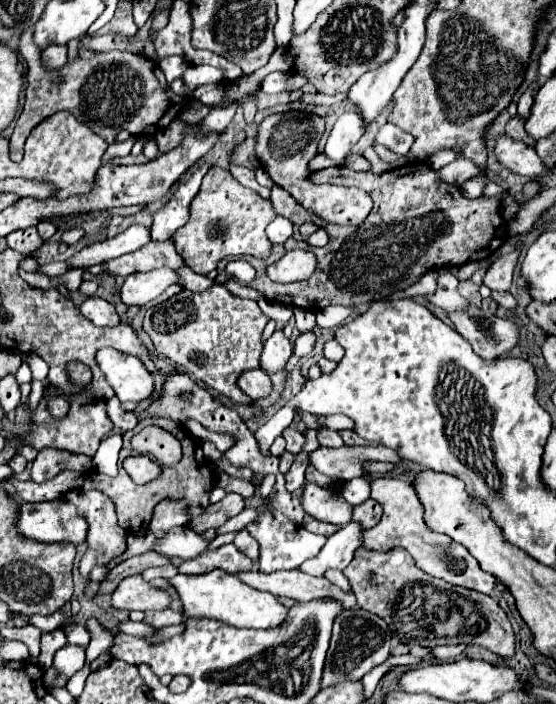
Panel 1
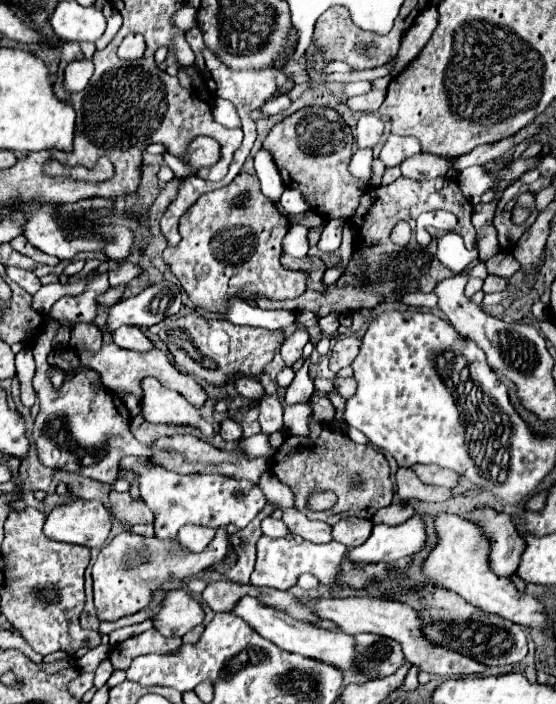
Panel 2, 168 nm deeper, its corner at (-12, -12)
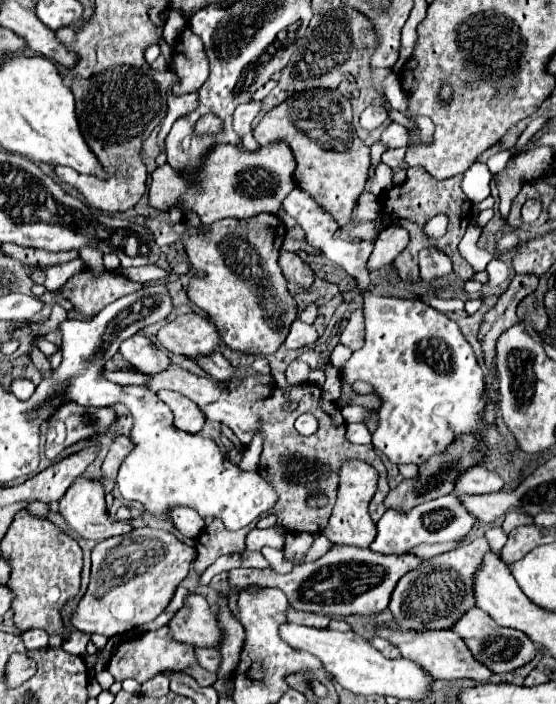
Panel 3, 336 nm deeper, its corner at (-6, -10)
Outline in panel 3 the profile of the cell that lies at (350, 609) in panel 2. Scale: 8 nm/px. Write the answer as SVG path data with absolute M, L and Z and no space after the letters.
M378 628L378 636L394 642L402 656L408 660L414 660L420 664L428 674L432 674L436 680L454 680L454 678L468 678L478 684L488 682L492 672L478 662L472 652L468 650L466 642L452 630L432 630L432 632L404 632L404 630L388 630L388 628Z

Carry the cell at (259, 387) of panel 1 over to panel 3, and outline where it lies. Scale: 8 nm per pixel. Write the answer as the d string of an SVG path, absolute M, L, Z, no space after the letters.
M214 350L214 354L208 354L206 358L194 358L194 362L206 372L206 374L210 374L214 380L220 380L220 382L224 382L226 378L230 378L230 376L234 376L234 368L232 368L232 364L222 356L222 352L218 352L218 350Z

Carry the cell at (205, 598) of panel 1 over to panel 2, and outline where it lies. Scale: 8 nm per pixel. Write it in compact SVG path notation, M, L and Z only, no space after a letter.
M242 596L236 602L236 606L230 610L230 614L240 616L260 636L274 642L276 646L280 646L286 652L316 658L316 660L328 662L328 664L332 664L332 666L336 666L344 672L356 674L356 668L354 668L354 638L340 632L340 630L324 630L324 628L318 628L314 624L304 624L302 620L296 620L296 618L288 616L288 612L280 612L278 608L268 608L266 604L260 604L260 600L256 600L252 596Z

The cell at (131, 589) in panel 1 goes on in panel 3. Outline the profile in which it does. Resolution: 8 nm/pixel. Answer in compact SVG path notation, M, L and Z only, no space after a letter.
M198 594L188 596L186 606L176 612L168 626L176 640L196 648L218 648L222 642L222 628L218 626L218 616Z

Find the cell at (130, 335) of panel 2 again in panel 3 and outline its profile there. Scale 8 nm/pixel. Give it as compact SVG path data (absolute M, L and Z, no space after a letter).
M140 332L122 342L120 354L130 366L134 366L142 374L150 374L150 376L166 370L166 366L172 364L170 356Z

